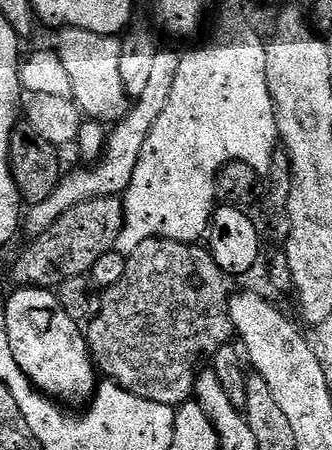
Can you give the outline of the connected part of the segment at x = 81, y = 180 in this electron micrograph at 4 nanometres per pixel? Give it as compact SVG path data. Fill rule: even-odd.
M159 49L155 56L152 68L149 71L148 81L145 83L145 89L138 95L131 109L125 113L125 117L121 119L110 131L105 139L104 151L94 165L91 165L87 171L80 170L71 177L65 175L60 184L55 188L54 193L48 199L44 199L41 203L31 205L24 216L24 228L31 233L31 237L40 236L50 228L67 210L73 209L74 206L80 205L82 202L92 201L96 197L120 196L127 191L130 182L133 180L134 168L138 162L138 156L142 152L142 145L146 142L146 136L154 126L154 122L158 120L158 116L162 114L162 109L169 101L170 89L174 84L174 74L177 73L180 65L179 53L170 50Z

